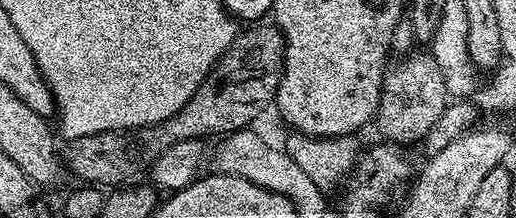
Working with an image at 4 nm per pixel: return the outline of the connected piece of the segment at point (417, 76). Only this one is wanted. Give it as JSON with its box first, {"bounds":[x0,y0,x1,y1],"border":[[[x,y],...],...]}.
{"bounds":[375,53,449,146],"border":[[[417,53],[402,57],[399,60],[401,62],[386,69],[381,85],[381,103],[377,105],[375,126],[381,129],[385,137],[382,139],[394,145],[408,146],[413,142],[424,141],[449,103],[449,93],[438,62],[432,53]]]}

